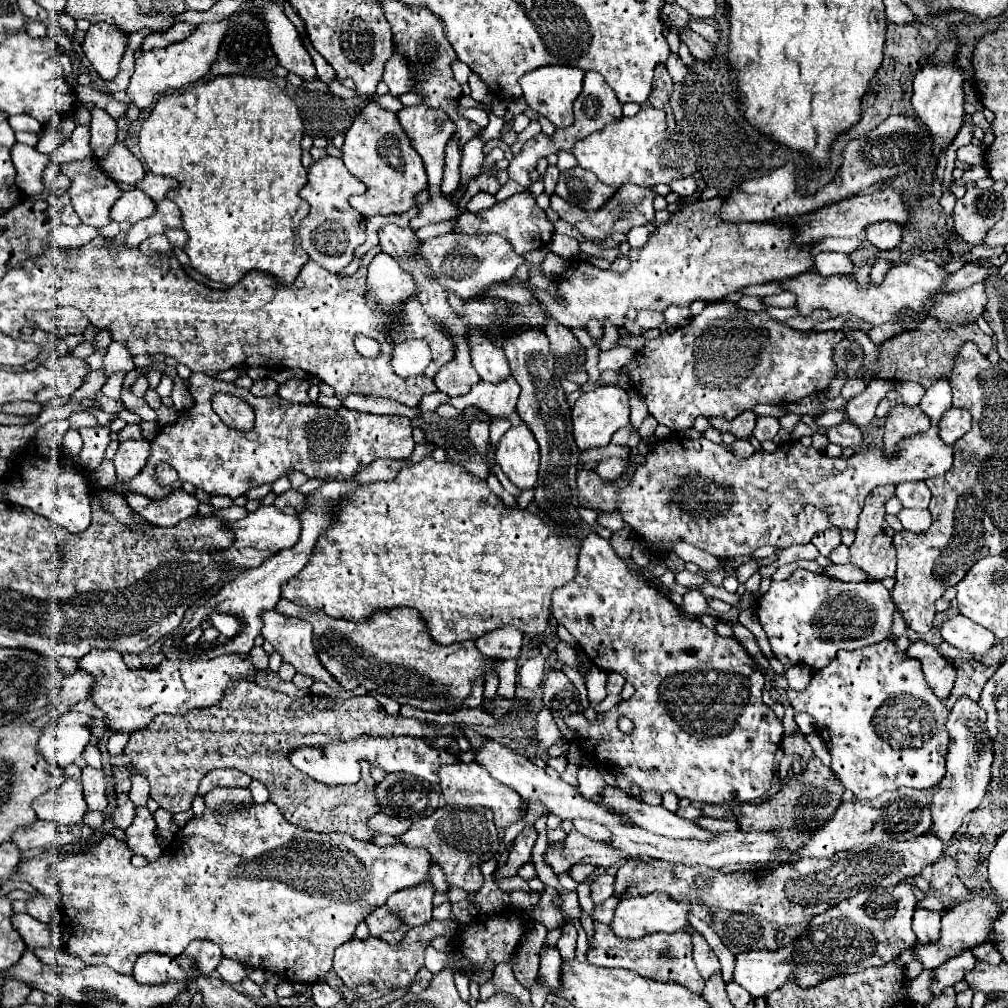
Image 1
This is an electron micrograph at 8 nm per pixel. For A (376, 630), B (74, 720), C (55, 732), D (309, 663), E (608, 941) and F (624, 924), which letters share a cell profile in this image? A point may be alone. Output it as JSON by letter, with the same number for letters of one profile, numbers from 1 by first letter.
{"A":1,"B":2,"C":2,"D":3,"E":4,"F":5}

